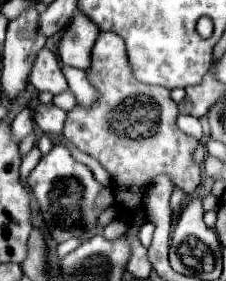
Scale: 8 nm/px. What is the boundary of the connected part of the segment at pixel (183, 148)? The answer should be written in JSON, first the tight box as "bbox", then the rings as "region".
{"bbox":[64,32,200,222],"region":[[[100,32],[96,40],[86,78],[98,90],[98,98],[92,106],[76,104],[66,114],[64,138],[104,162],[104,170],[112,180],[116,212],[132,222],[142,212],[144,194],[156,176],[168,176],[174,188],[184,194],[196,190],[200,184],[200,166],[194,162],[198,140],[176,126],[178,106],[170,98],[170,90],[148,86],[134,78],[126,60],[124,40],[118,34]]]}

